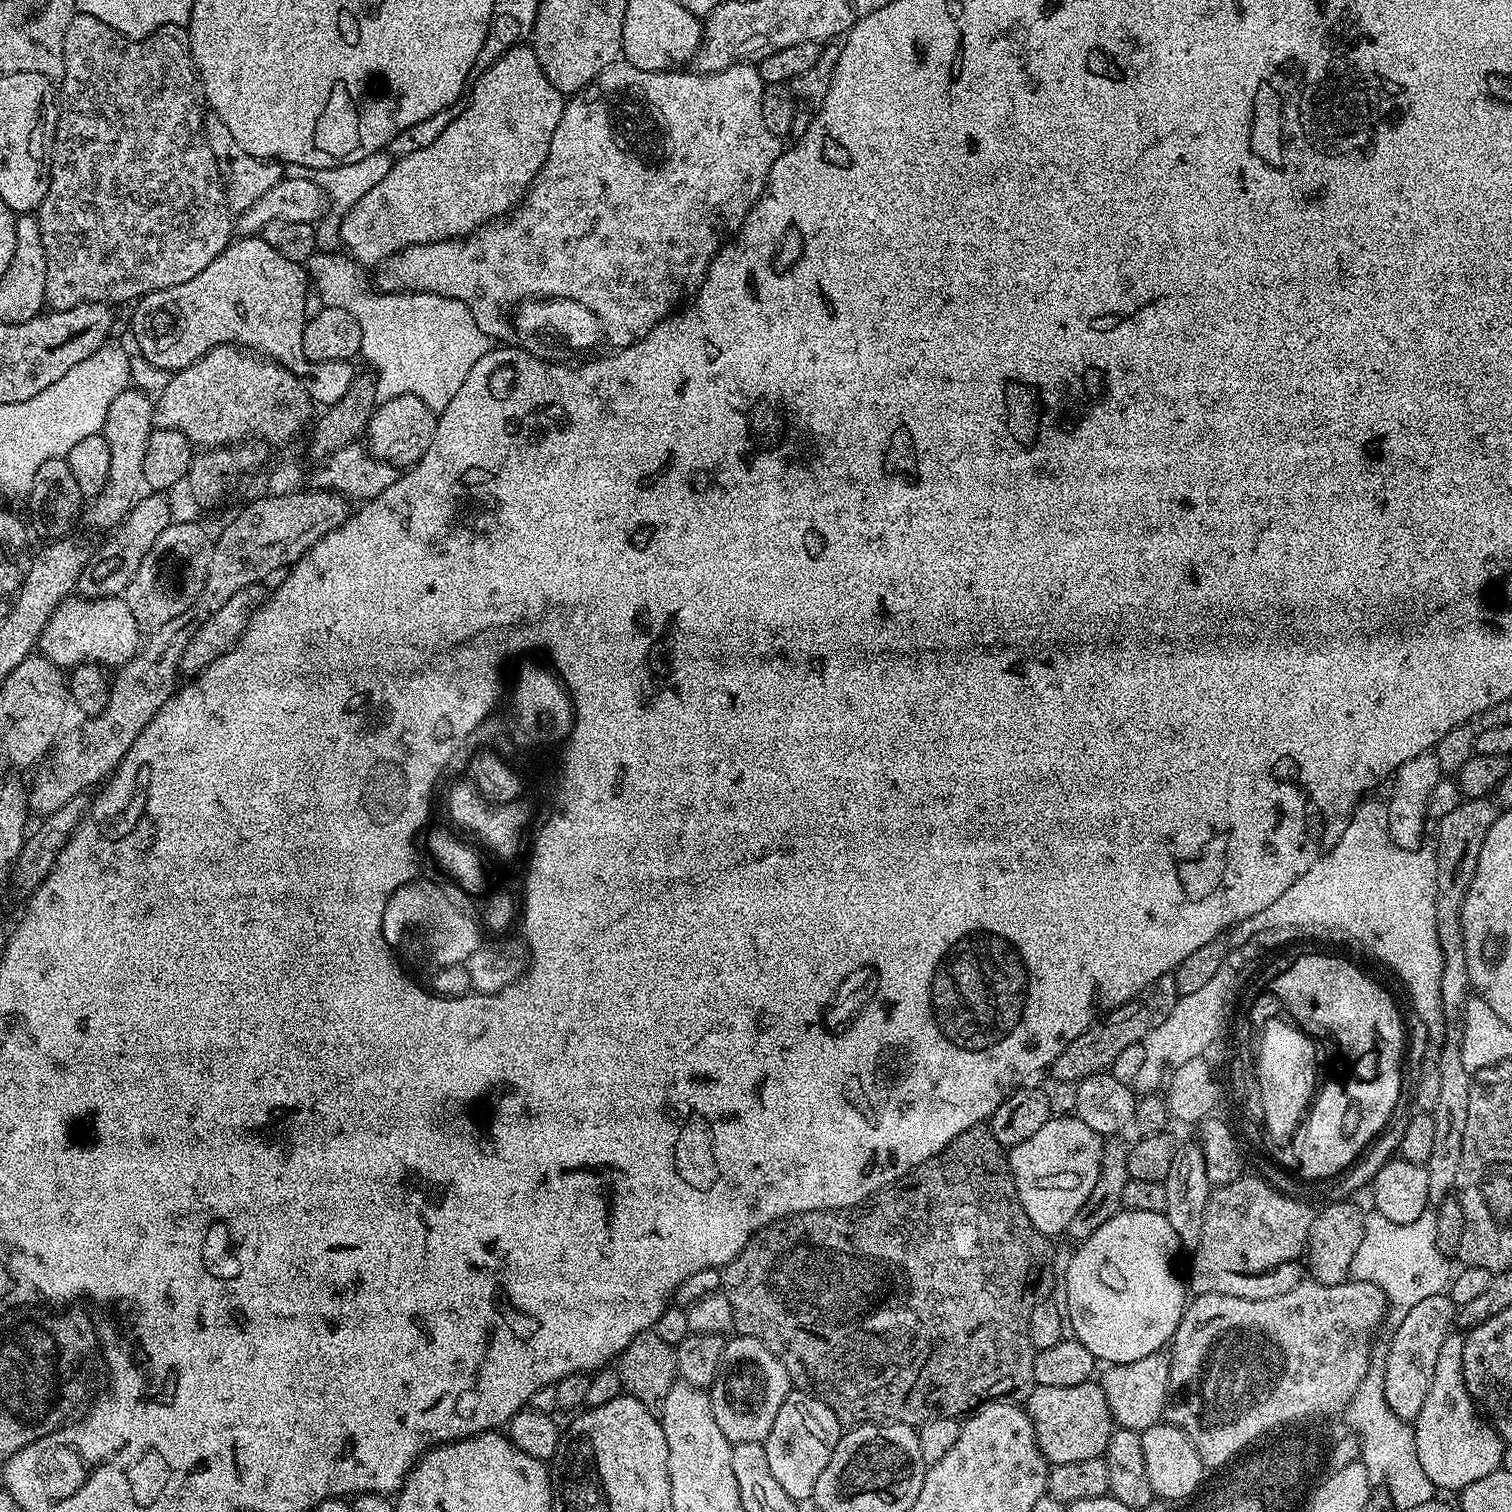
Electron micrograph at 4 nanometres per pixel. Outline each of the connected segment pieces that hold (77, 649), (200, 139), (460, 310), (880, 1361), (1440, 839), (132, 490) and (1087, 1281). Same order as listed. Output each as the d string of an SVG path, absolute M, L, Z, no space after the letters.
M67 598L56 607L54 614L50 614L38 641L38 652L59 668L71 670L83 663L101 666L125 664L136 656L141 645L142 629L123 598Z
M78 14L66 26L66 38L64 39L64 77L58 81L58 111L56 113L56 136L52 140L52 165L48 171L48 189L46 198L40 203L38 209L38 219L42 230L42 246L46 246L46 294L44 295L47 307L52 310L70 310L70 306L79 304L89 304L90 302L103 302L109 306L117 306L123 300L135 302L141 296L149 296L152 292L166 290L178 286L182 282L190 282L194 274L206 270L228 247L234 236L234 216L230 211L226 198L224 197L224 183L220 181L220 171L214 162L214 154L210 154L210 142L206 142L204 133L204 117L206 115L206 101L202 95L200 87L200 77L196 75L196 65L192 62L192 54L187 46L188 30L187 27L179 24L167 24L164 28L159 28L156 32L150 33L144 40L132 40L128 36L123 36L118 30L106 26L106 22L100 22L98 18Z
M313 252L310 259L304 263L305 271L321 298L320 302L327 308L346 310L354 314L354 318L362 326L362 346L360 356L372 363L371 371L376 377L376 399L383 402L390 398L398 398L402 394L410 394L422 398L430 410L439 414L450 406L454 394L458 394L462 382L466 382L466 374L470 374L474 362L482 358L494 347L493 337L482 334L478 322L470 314L470 310L462 302L454 298L439 296L433 292L427 293L426 298L420 298L416 308L400 308L397 312L372 312L373 289L363 281L363 272L353 257L345 253Z
M977 1126L966 1130L962 1134L958 1134L958 1138L954 1138L942 1151L934 1154L934 1158L922 1162L913 1172L906 1173L905 1176L898 1178L893 1184L877 1192L870 1199L863 1200L860 1204L855 1204L849 1208L827 1208L826 1210L793 1212L791 1216L783 1216L781 1220L776 1220L774 1223L769 1224L763 1232L756 1233L748 1241L747 1246L729 1264L724 1265L722 1269L722 1291L728 1295L730 1310L734 1310L735 1331L742 1336L758 1338L764 1343L766 1350L770 1350L770 1354L774 1354L778 1358L778 1362L782 1362L782 1366L786 1366L786 1374L791 1387L802 1392L809 1392L810 1395L818 1397L823 1404L830 1406L830 1410L834 1410L834 1414L840 1419L841 1425L859 1426L862 1424L887 1422L889 1424L919 1426L939 1416L960 1418L989 1402L996 1402L1001 1398L1012 1398L1015 1397L1012 1396L1015 1392L1024 1394L1037 1387L1036 1379L1034 1378L1034 1358L1037 1351L1030 1342L1030 1313L1033 1312L1034 1306L1038 1306L1038 1302L1049 1299L1053 1295L1054 1285L1058 1280L1058 1268L1056 1272L1055 1266L1052 1265L1052 1244L1053 1241L1049 1237L1043 1236L1034 1226L1034 1222L1030 1222L1030 1218L1026 1218L1026 1210L1022 1210L1022 1202L1016 1193L1016 1183L1013 1182L1012 1172L1008 1169L1006 1149L994 1138L991 1127Z
M1491 797L1465 799L1452 813L1437 821L1438 836L1434 841L1436 849L1436 892L1435 921L1438 927L1438 940L1443 954L1442 986L1440 1002L1445 1013L1460 1013L1467 1005L1470 994L1468 959L1465 954L1464 935L1461 928L1461 906L1468 892L1473 874L1477 870L1477 860L1482 850L1482 842L1491 826L1501 814L1501 807Z
M129 386L118 394L106 413L102 434L106 438L106 446L110 446L110 475L106 478L106 486L102 486L97 496L87 501L82 512L82 520L92 528L115 530L145 491L142 465L146 462L146 444L150 442L154 427L152 405L150 396L148 400L146 393L139 392L135 386Z
M1121 1210L1116 1216L1110 1218L1102 1226L1098 1226L1098 1230L1094 1234L1090 1234L1085 1240L1079 1241L1076 1253L1072 1256L1072 1261L1068 1264L1068 1269L1062 1272L1062 1287L1066 1290L1066 1306L1068 1307L1066 1315L1072 1323L1071 1335L1078 1342L1082 1342L1082 1346L1086 1346L1086 1350L1090 1350L1090 1354L1094 1354L1097 1361L1103 1362L1105 1365L1113 1364L1129 1364L1130 1362L1138 1362L1138 1358L1146 1358L1146 1354L1154 1354L1161 1351L1171 1341L1172 1336L1176 1332L1178 1322L1182 1318L1186 1307L1186 1295L1184 1296L1184 1288L1186 1292L1186 1284L1176 1277L1176 1272L1172 1269L1172 1259L1176 1256L1176 1250L1181 1247L1180 1240L1175 1236L1175 1232L1170 1222L1167 1221L1165 1213L1146 1214L1145 1212L1129 1212Z

